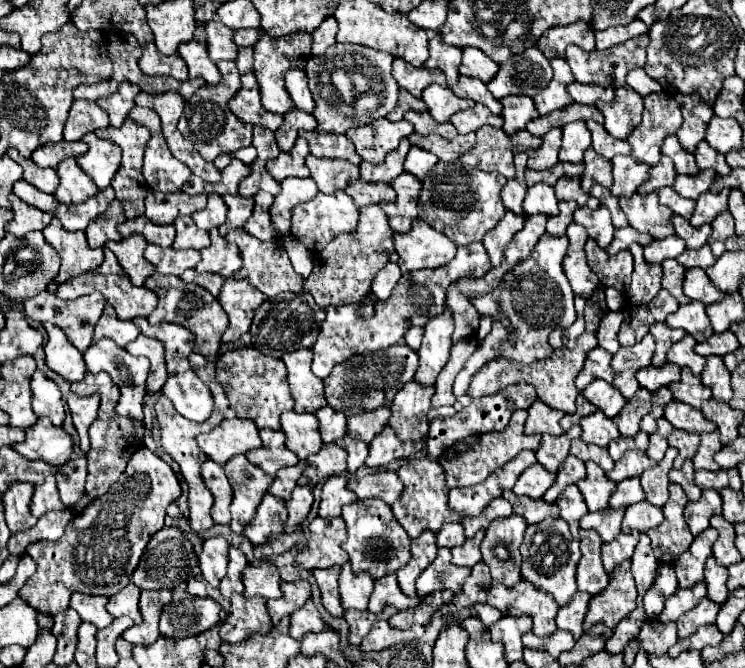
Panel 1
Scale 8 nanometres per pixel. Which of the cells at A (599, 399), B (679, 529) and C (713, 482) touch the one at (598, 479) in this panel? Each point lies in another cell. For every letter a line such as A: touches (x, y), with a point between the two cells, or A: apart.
A: apart
B: apart
C: apart

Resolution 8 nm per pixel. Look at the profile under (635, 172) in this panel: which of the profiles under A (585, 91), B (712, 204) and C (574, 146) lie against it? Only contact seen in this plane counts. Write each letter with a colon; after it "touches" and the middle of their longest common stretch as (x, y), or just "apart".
A: apart
B: apart
C: apart

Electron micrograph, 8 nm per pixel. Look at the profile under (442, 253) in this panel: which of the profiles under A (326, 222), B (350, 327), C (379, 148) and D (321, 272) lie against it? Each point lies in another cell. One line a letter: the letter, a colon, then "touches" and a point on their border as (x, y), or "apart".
A: apart
B: touches (433, 267)
C: apart
D: touches (393, 241)

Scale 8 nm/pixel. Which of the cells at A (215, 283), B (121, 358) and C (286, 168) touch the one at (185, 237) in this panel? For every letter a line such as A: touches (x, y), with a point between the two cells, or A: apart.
A: apart
B: apart
C: apart

